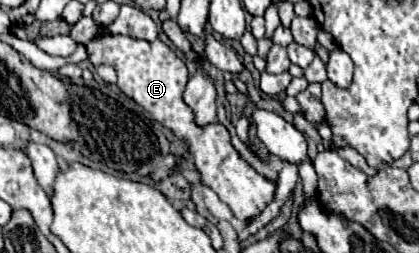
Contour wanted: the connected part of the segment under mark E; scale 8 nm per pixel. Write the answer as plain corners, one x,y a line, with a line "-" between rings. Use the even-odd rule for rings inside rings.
101,34
93,38
87,44
89,60
93,66
109,64
117,72
117,86
119,90
133,98
139,106
143,106
157,122
161,122
165,128
173,130
175,136
185,140
189,146
189,154
193,158
193,164
203,176
203,184
209,186
223,204
229,206
233,216
247,224
255,216
259,216
265,206
275,198
275,182
269,182
261,174
257,174
243,158
237,154
237,150
231,146
229,132
221,124
209,124
207,128
199,128
191,116
191,108
183,104
183,90
187,84
187,68
185,62
177,58
177,54
163,44
161,40
145,42
145,40
131,40
129,36
111,36

